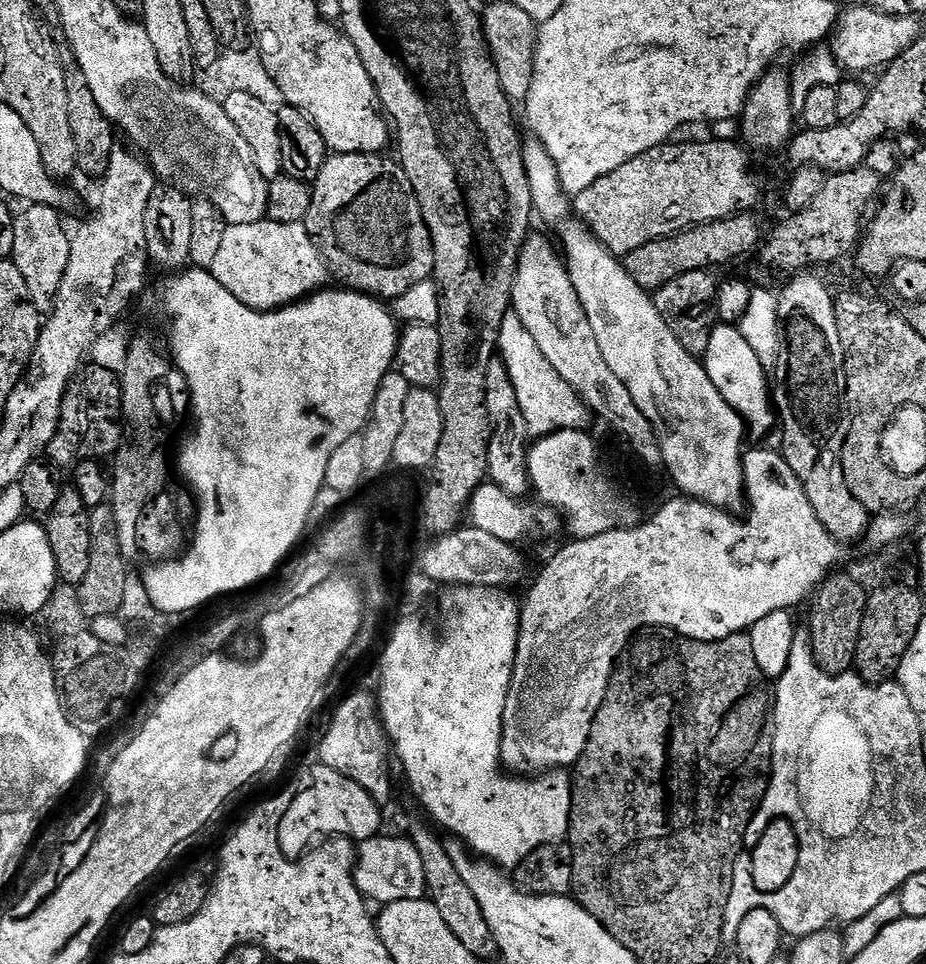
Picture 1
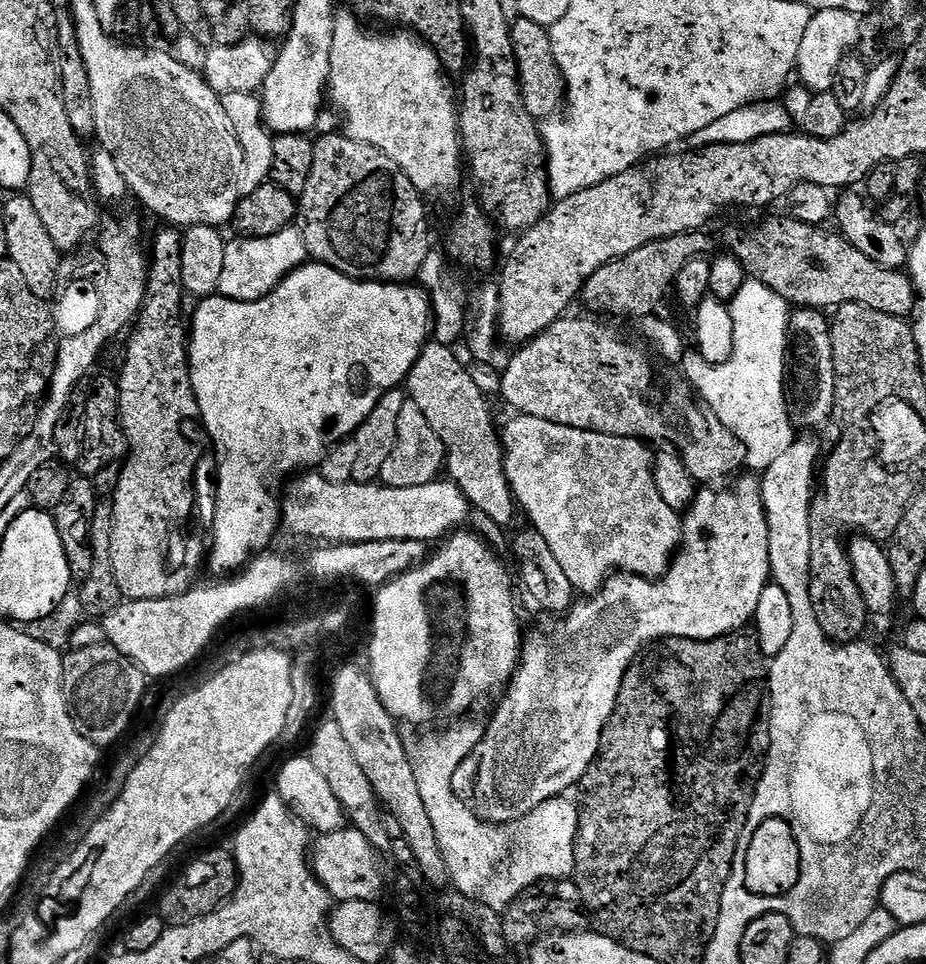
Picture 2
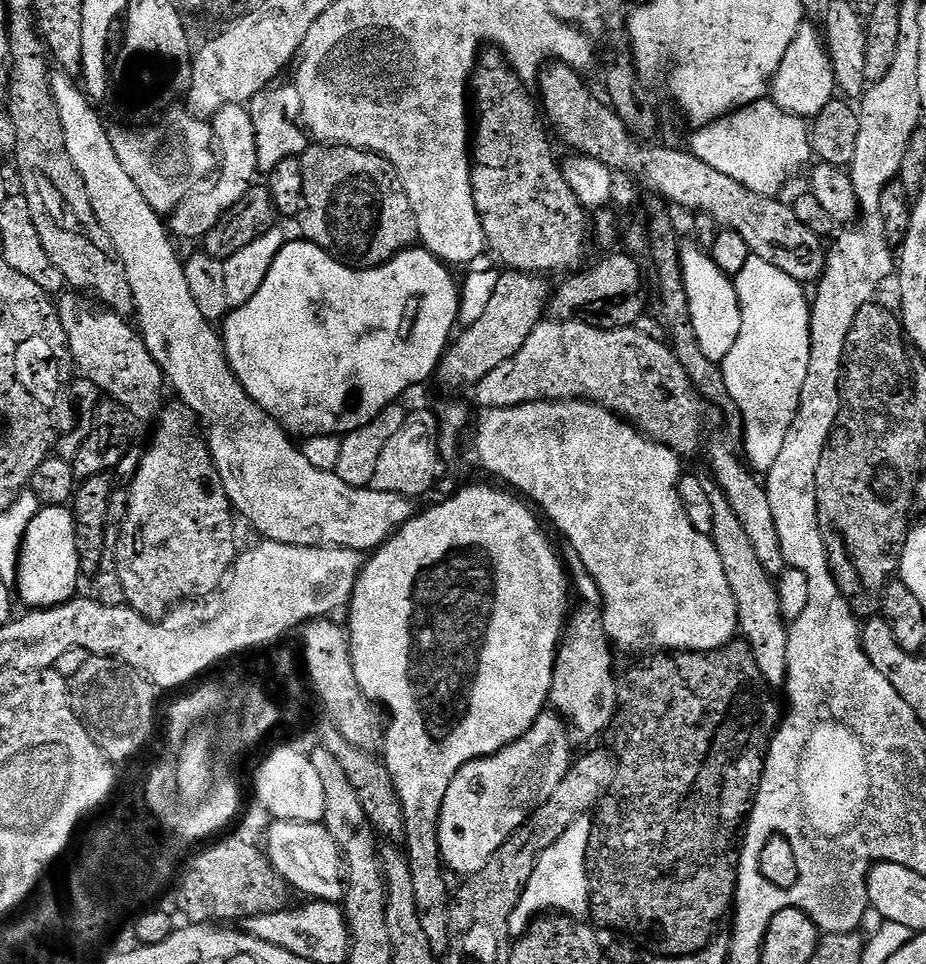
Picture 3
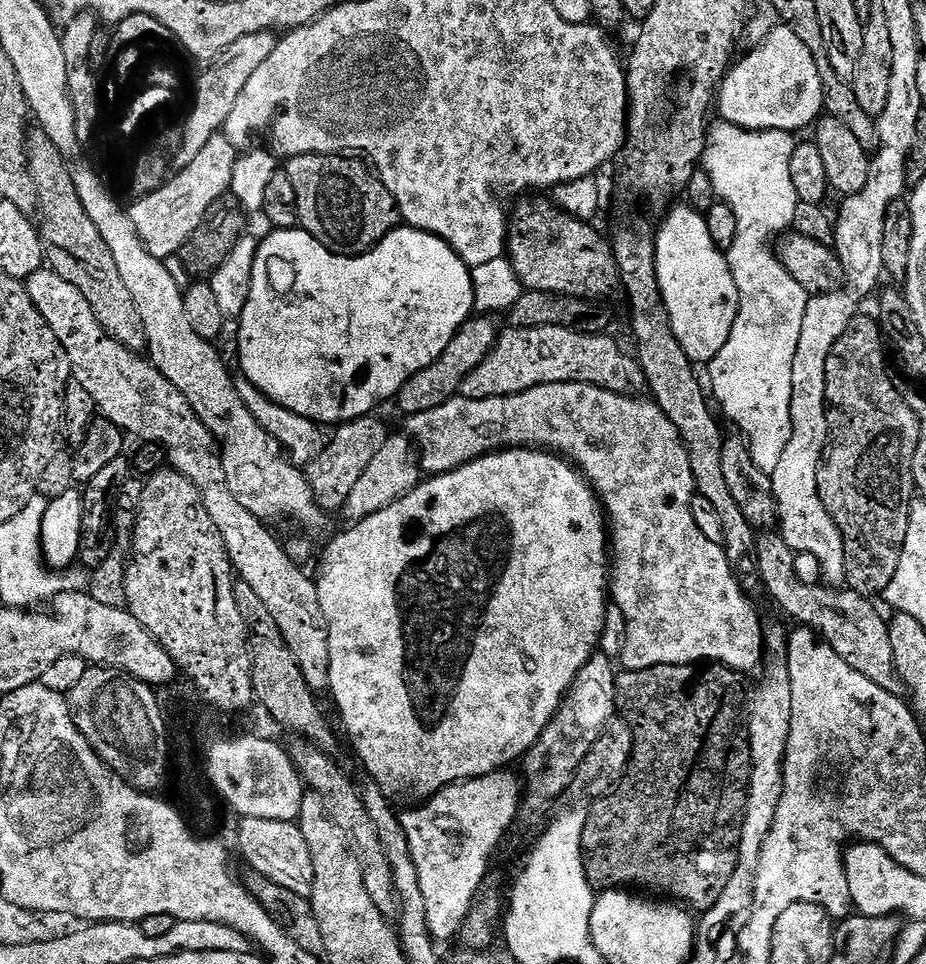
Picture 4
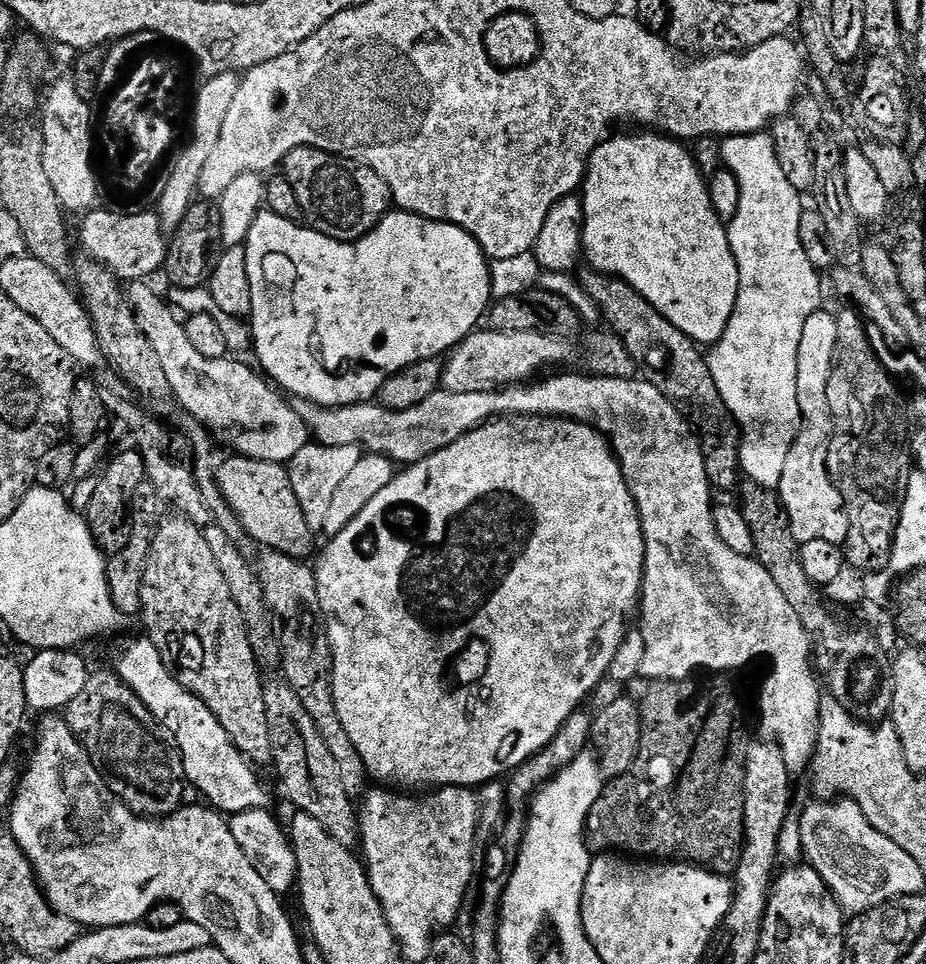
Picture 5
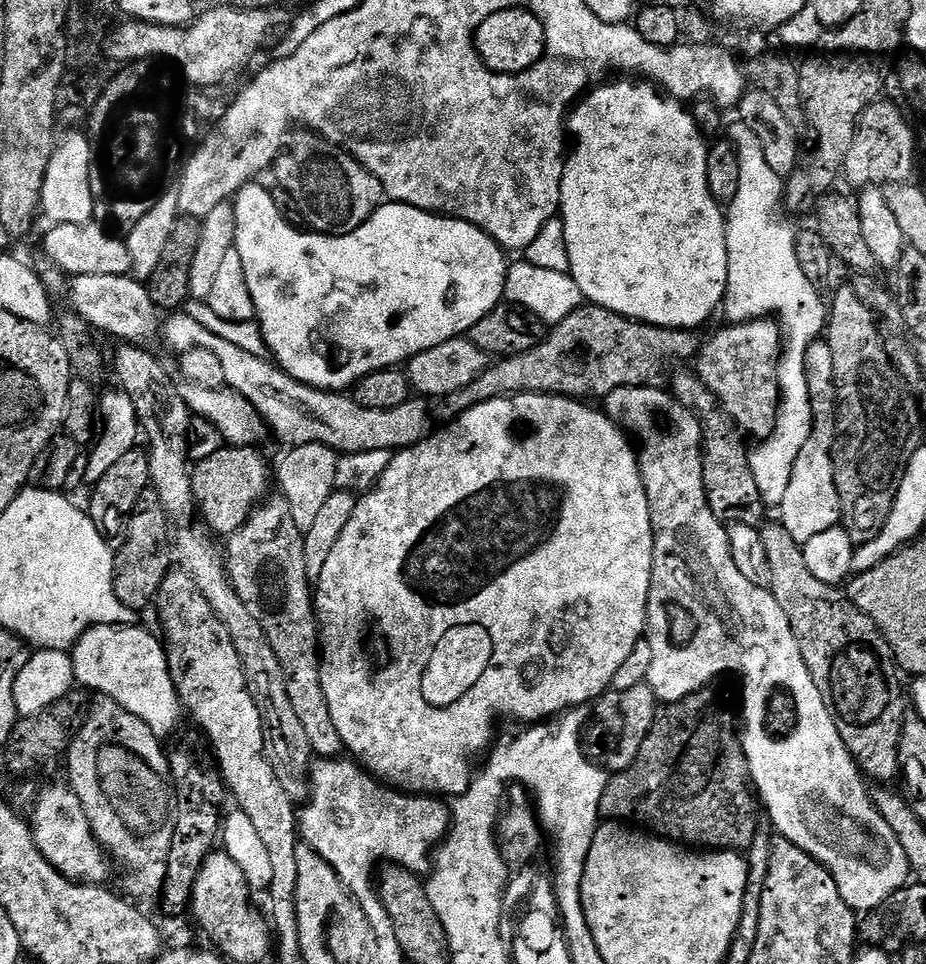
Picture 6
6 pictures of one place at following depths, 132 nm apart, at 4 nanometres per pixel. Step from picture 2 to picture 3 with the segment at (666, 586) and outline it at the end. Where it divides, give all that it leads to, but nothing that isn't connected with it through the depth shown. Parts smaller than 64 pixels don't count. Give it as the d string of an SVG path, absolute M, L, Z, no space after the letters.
M545 710L522 738L507 744L501 752L462 766L454 774L454 782L450 782L442 802L439 823L440 857L449 873L457 872L460 878L467 878L482 870L502 842L554 794L574 759L567 731L565 721L555 711Z

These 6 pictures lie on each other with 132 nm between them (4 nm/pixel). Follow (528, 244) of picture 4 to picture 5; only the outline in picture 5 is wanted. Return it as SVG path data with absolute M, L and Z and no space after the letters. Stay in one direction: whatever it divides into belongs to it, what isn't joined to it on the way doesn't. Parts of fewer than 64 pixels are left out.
M587 270L578 276L578 283L584 293L596 303L600 320L624 344L625 350L635 362L639 375L657 388L673 406L683 414L700 437L702 458L706 464L706 478L713 489L728 492L737 487L742 480L740 466L740 442L742 433L736 421L726 410L726 404L710 378L710 366L701 345L691 340L674 322L670 322L634 286L603 272Z

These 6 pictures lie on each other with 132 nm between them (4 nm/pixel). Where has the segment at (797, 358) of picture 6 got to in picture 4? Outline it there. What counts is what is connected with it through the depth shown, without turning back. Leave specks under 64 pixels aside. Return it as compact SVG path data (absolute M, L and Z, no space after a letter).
M716 122L708 129L702 168L709 175L717 197L729 204L738 218L738 234L727 248L728 269L734 274L734 286L738 286L740 305L738 318L734 318L734 330L726 338L726 346L718 350L706 372L712 379L710 392L719 411L737 424L739 435L748 442L748 449L758 470L772 473L782 459L786 442L790 442L792 419L790 398L792 397L792 375L794 374L794 350L798 350L798 338L802 334L802 318L806 315L809 296L798 282L790 276L786 266L774 251L774 241L793 227L797 196L793 179L790 178L790 160L797 146L793 133L782 130L755 132L733 124Z

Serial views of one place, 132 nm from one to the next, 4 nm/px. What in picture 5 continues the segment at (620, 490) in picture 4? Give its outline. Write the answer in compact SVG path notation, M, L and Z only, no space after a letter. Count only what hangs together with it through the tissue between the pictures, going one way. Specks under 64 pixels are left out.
M591 374L583 375L552 376L549 380L537 379L535 382L525 382L507 388L500 388L497 392L454 394L453 392L438 390L434 394L430 394L430 398L426 398L426 402L418 402L418 406L410 406L410 410L402 410L401 412L386 410L375 402L351 404L350 406L342 406L341 408L323 408L321 404L312 404L309 400L296 400L294 407L298 415L301 416L302 421L308 427L308 431L311 433L311 439L315 443L325 444L326 446L358 444L365 453L388 456L400 466L416 464L422 458L426 458L430 454L434 454L438 450L450 446L458 438L465 436L470 430L480 427L481 424L487 424L493 418L502 416L558 416L562 420L576 420L580 424L588 424L590 427L595 428L601 436L607 439L612 451L616 454L616 461L620 463L620 469L626 478L628 488L632 491L632 497L636 500L636 509L640 515L640 525L644 531L644 584L640 590L640 603L638 605L638 617L640 616L640 621L638 621L638 627L642 638L646 641L646 654L642 657L640 676L649 680L687 680L695 673L692 672L695 668L711 670L718 662L748 660L748 656L752 656L756 652L774 654L774 658L776 659L776 676L772 676L772 680L768 680L768 692L764 692L758 698L760 716L764 719L764 724L768 727L769 734L772 735L769 737L775 743L779 744L784 755L784 762L789 770L796 770L796 768L807 769L816 750L816 729L820 723L820 706L822 703L822 695L820 696L822 690L818 685L818 676L814 671L813 661L810 659L814 652L812 641L808 639L808 635L798 618L798 614L794 614L794 606L790 606L790 602L786 602L782 590L778 590L778 585L774 583L774 578L770 578L767 570L760 565L760 561L750 556L734 554L734 550L730 550L730 546L726 546L726 542L722 542L722 538L718 538L718 530L714 530L714 518L712 517L712 509L714 507L712 495L714 495L714 489L706 478L706 464L702 458L700 437L696 435L692 425L685 420L683 414L656 387L648 383L647 380L643 378L623 380L622 378L606 378L605 376L593 376Z

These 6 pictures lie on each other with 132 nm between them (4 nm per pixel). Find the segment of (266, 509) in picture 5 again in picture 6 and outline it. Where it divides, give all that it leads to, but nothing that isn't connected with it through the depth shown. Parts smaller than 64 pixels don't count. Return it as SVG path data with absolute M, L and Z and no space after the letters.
M227 445L199 461L192 472L193 501L209 528L227 538L237 532L255 508L267 497L272 484L272 470L257 447Z

